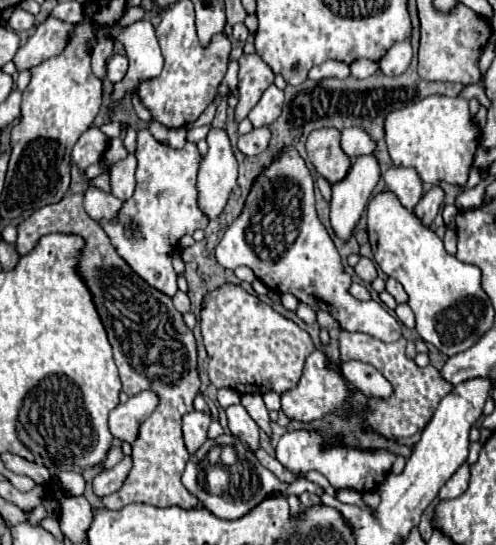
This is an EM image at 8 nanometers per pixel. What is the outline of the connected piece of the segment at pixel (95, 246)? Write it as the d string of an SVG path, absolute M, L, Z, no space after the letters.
M67 193L63 201L47 205L17 225L17 253L27 255L31 247L47 233L79 235L85 241L79 253L77 271L87 289L93 295L93 303L105 325L109 343L113 347L113 359L121 375L123 391L135 395L143 389L157 391L161 403L141 425L139 437L133 443L133 469L129 471L123 487L103 497L107 509L121 509L129 503L151 503L160 508L179 506L194 508L197 499L183 487L181 473L189 459L183 445L181 419L193 411L193 399L199 393L199 371L197 371L197 349L191 329L183 323L183 315L173 307L171 297L147 285L113 249L109 237L97 221L93 221L83 209L83 197Z

